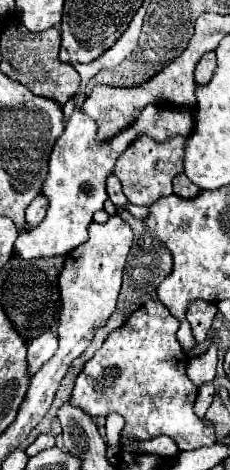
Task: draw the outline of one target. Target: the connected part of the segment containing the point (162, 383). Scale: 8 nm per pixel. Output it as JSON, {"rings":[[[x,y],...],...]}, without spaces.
{"rings":[[[148,300],[142,308],[114,330],[102,348],[84,364],[72,390],[70,404],[88,416],[108,416],[112,412],[124,416],[124,438],[150,440],[160,434],[170,436],[180,450],[212,446],[214,430],[194,414],[198,388],[186,374],[188,356],[176,340],[176,318],[158,300]]]}

